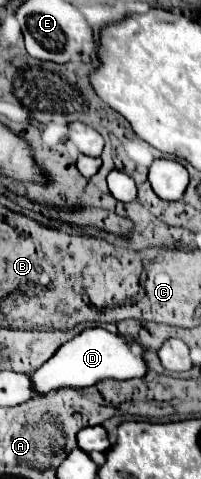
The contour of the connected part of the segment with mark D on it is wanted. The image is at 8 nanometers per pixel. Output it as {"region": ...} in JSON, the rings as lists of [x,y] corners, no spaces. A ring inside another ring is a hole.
{"region":[[[101,327],[85,329],[81,335],[65,343],[57,349],[57,353],[41,365],[33,375],[35,383],[43,387],[43,391],[53,391],[61,387],[89,387],[103,379],[135,379],[143,377],[147,371],[147,365],[141,355],[135,355],[131,351],[131,345],[125,337],[113,335]]]}

